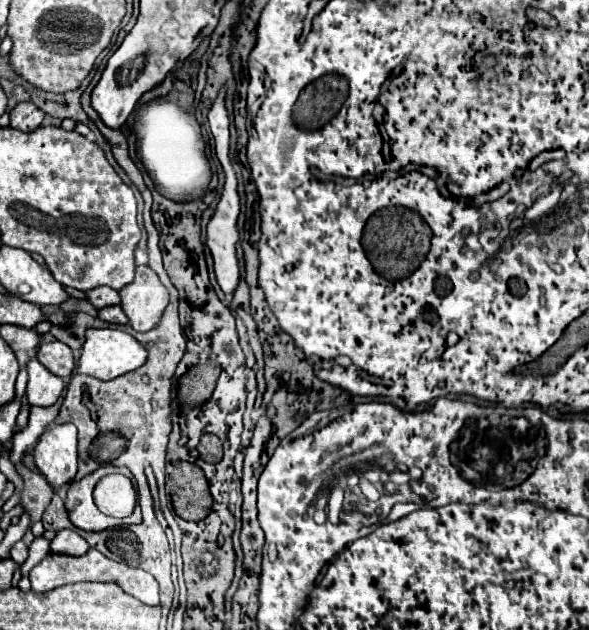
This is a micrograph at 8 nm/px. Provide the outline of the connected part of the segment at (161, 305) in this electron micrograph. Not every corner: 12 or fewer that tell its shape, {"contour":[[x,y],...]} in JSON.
{"contour":[[137,266],[121,308],[137,332],[161,320],[169,292],[149,266]]}

